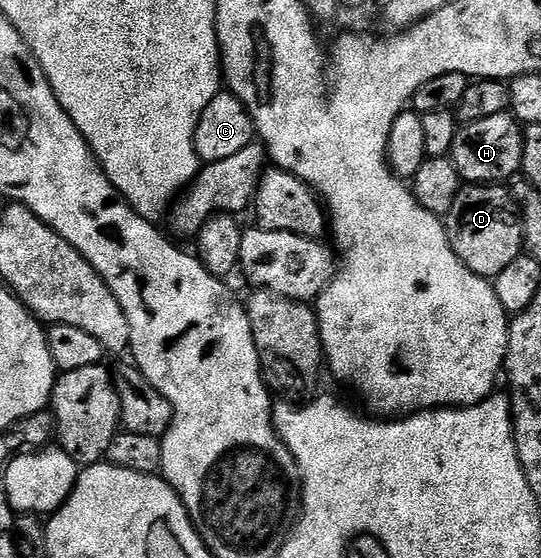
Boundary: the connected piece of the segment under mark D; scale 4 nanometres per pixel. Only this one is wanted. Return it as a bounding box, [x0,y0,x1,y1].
[444,184,525,280]

